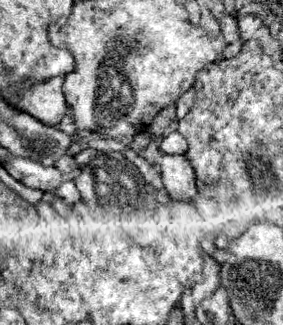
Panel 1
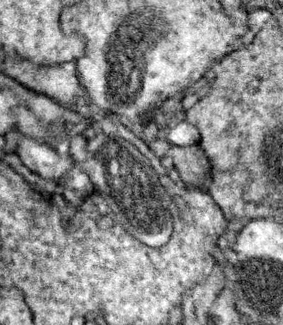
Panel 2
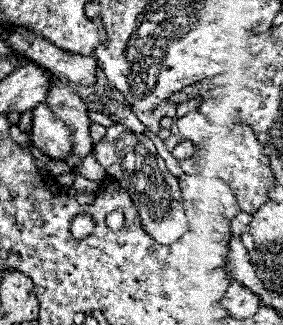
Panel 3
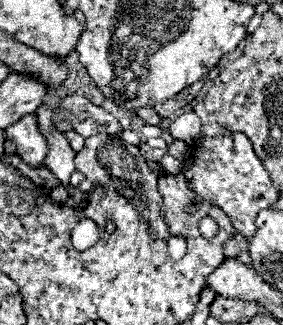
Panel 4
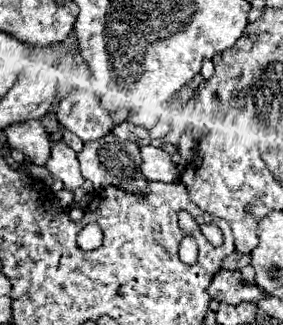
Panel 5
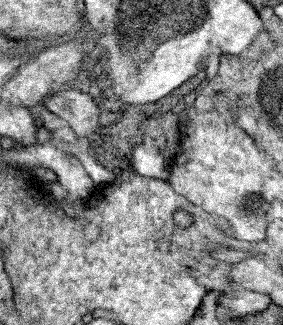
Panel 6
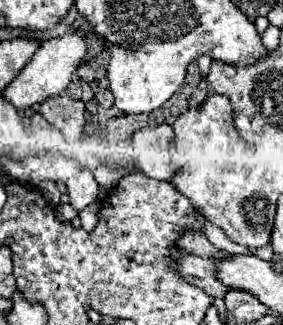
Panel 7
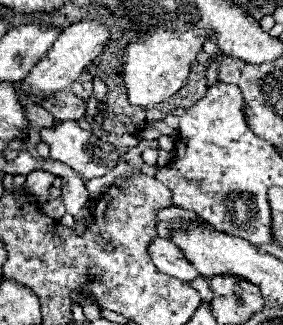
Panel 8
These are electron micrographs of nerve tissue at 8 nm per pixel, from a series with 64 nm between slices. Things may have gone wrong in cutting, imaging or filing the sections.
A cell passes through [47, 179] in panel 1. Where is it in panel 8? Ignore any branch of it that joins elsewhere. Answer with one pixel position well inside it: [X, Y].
[3, 115]

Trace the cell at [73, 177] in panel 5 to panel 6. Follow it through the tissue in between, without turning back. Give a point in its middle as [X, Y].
[73, 179]

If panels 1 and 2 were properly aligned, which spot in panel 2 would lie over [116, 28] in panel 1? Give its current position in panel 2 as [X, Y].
[130, 12]

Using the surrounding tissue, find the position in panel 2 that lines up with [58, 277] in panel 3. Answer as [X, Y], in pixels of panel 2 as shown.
[52, 285]

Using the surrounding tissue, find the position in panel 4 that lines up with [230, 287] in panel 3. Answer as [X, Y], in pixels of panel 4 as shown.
[222, 298]

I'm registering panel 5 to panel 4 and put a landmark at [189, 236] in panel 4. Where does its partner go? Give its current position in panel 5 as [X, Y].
[197, 242]

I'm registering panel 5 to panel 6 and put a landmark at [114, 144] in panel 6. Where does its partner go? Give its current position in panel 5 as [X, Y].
[116, 144]

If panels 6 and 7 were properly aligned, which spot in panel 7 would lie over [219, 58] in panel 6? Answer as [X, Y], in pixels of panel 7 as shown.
[210, 64]

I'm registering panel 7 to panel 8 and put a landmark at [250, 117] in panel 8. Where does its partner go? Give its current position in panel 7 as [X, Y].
[244, 122]

